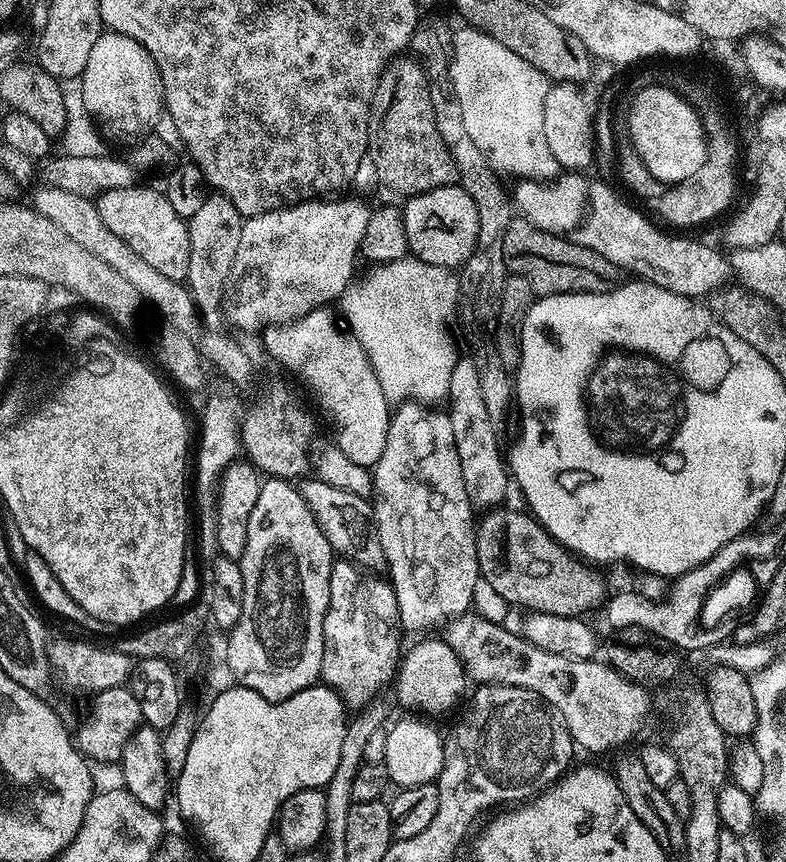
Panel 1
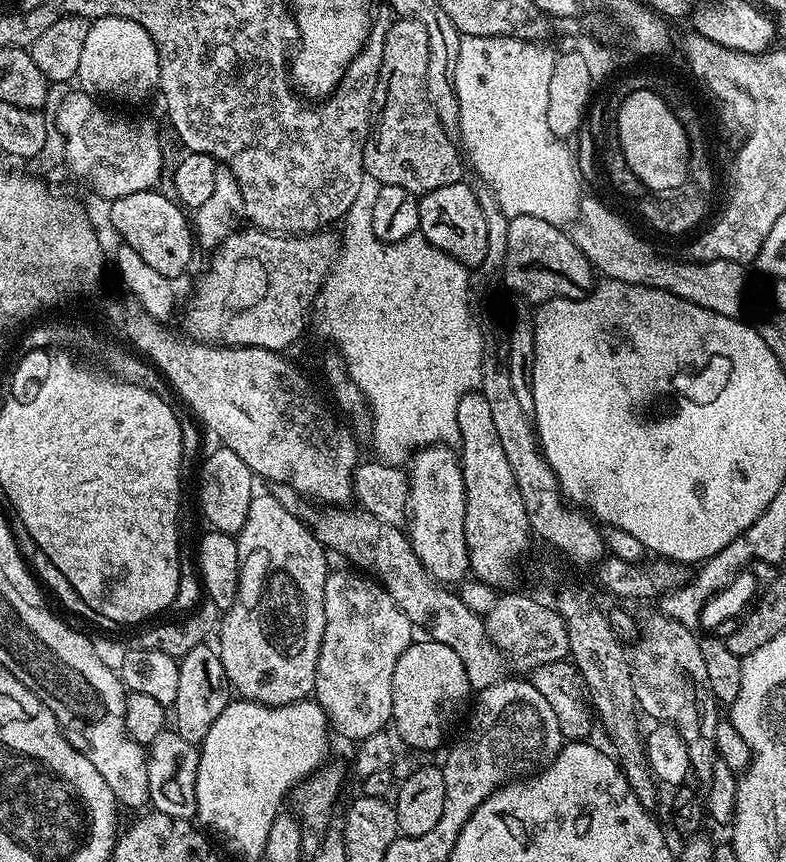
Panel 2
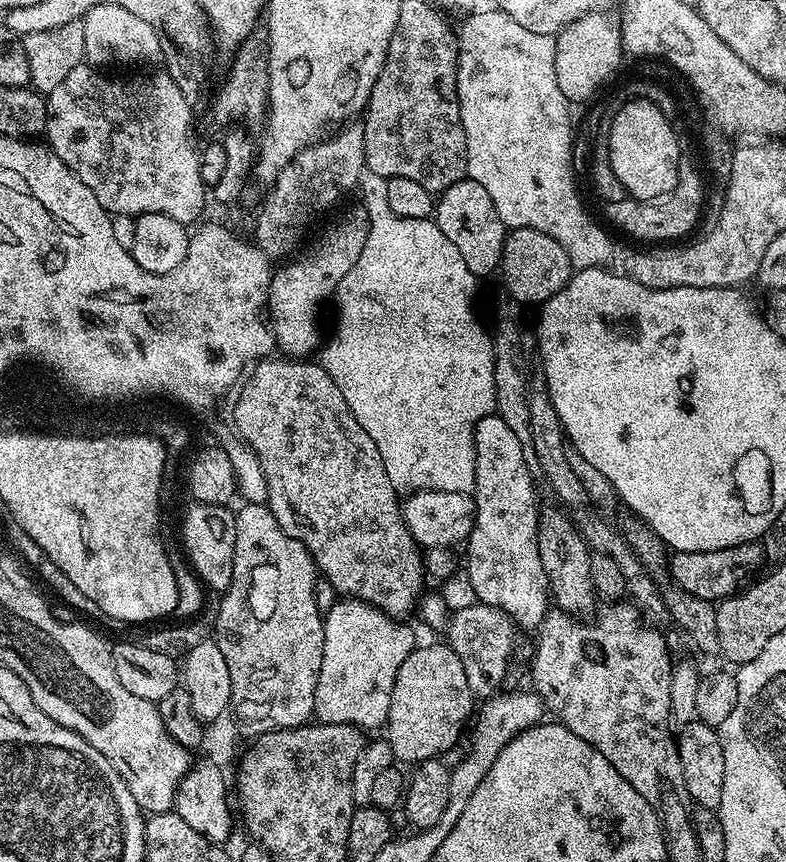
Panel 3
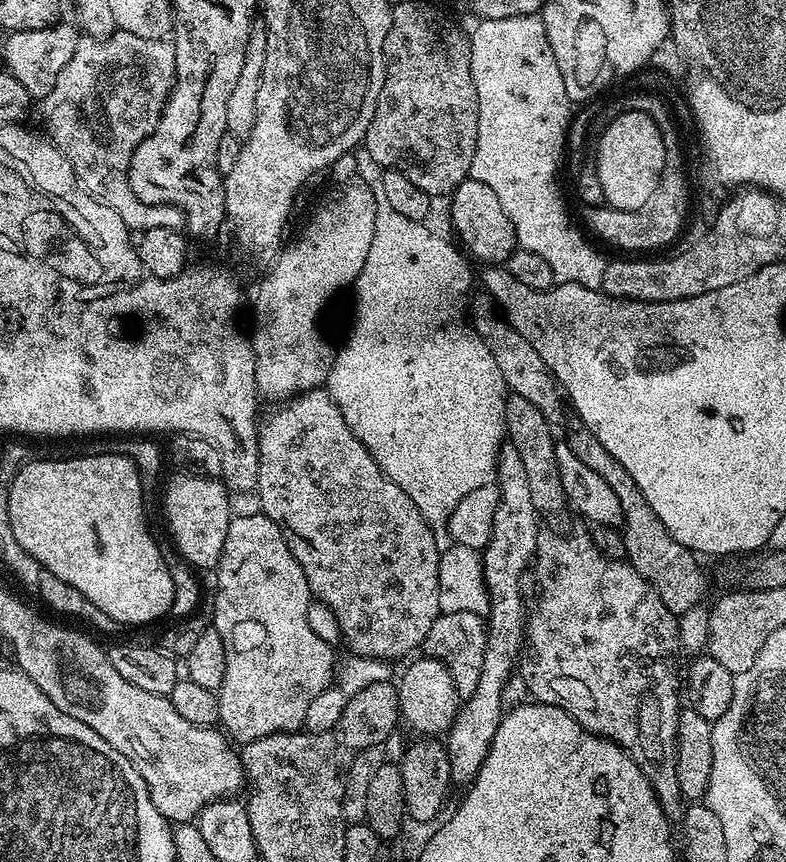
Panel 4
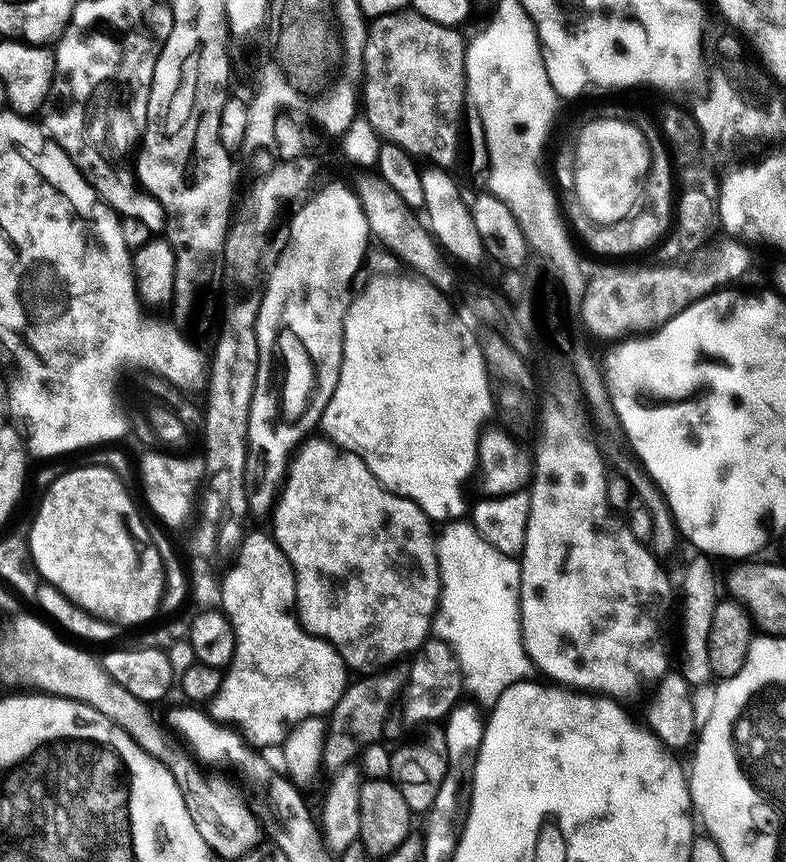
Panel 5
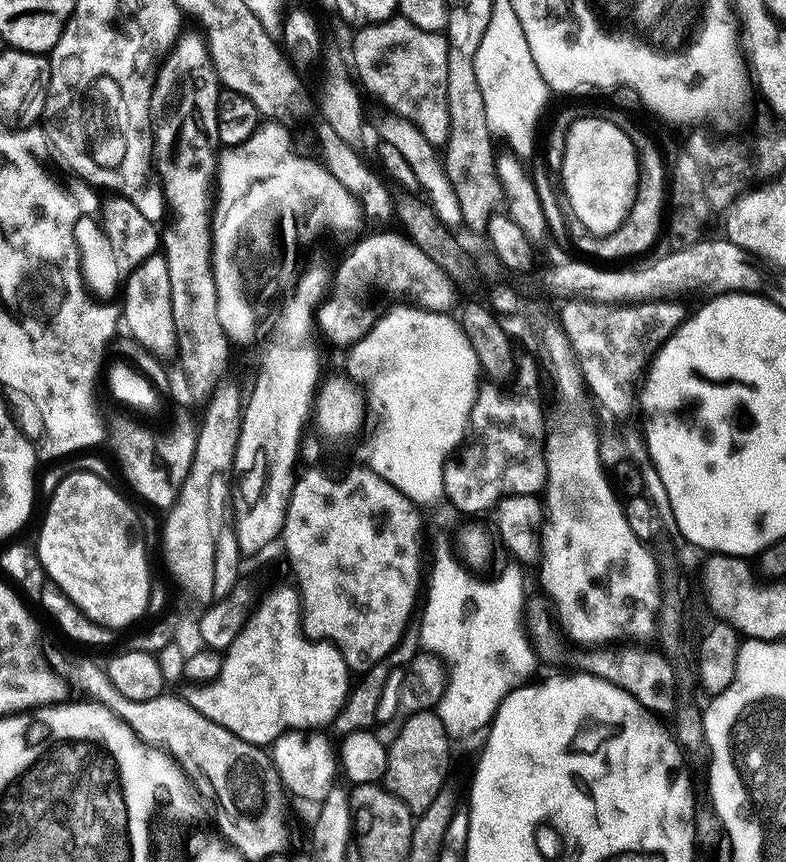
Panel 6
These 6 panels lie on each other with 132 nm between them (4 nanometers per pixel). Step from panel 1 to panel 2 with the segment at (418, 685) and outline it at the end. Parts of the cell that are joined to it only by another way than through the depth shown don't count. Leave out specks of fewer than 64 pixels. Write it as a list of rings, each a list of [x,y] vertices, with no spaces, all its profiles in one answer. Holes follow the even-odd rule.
[[[431,638],[413,641],[398,660],[391,682],[392,724],[397,737],[416,750],[438,747],[450,718],[470,691],[466,670],[450,646]]]

